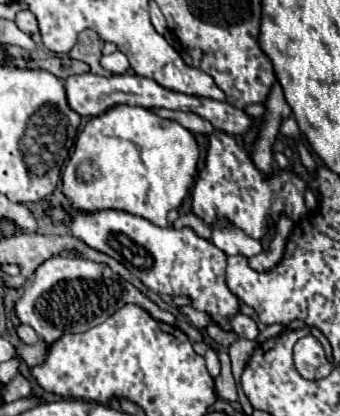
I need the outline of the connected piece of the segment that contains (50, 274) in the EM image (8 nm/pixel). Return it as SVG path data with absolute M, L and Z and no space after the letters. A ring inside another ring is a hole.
M56 255L44 261L34 277L26 283L22 297L16 301L16 315L20 323L30 325L48 345L66 333L84 333L100 323L104 323L120 307L134 303L148 311L156 321L174 323L174 315L162 311L148 297L144 297L132 283L112 273L108 265L88 261L80 255Z

